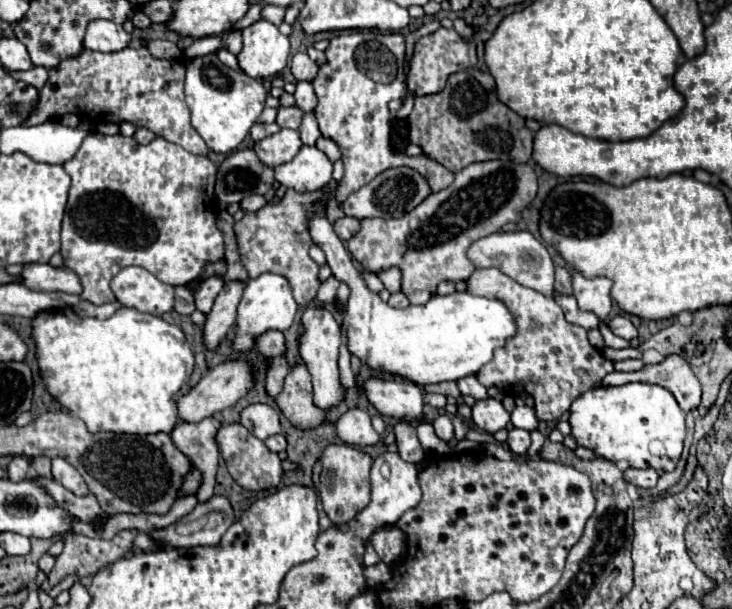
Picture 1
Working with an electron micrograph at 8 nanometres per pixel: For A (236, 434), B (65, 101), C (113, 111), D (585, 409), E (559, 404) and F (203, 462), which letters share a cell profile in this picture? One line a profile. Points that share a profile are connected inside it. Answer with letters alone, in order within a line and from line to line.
A
B C
D
E
F

